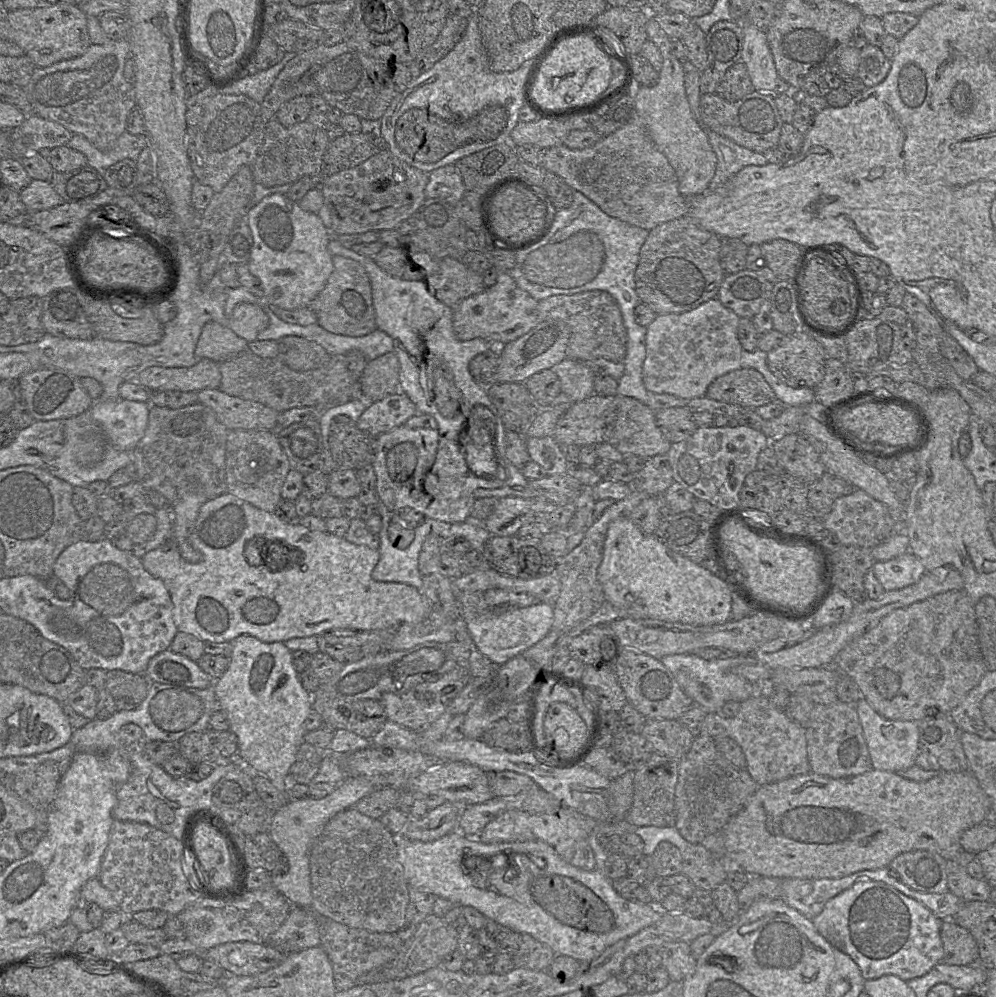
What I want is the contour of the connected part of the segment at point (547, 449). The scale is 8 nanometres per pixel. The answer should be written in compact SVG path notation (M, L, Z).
M552 436L525 438L525 444L531 461L542 467L547 475L566 473L566 458Z

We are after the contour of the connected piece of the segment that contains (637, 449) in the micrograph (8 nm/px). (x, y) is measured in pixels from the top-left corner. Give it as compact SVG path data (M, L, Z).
M617 396L617 416L607 442L623 455L636 455L644 459L666 455L671 443L657 427L654 412L634 398Z

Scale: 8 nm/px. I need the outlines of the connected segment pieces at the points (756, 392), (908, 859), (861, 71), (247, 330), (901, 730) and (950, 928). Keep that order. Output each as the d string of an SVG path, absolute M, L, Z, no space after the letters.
M739 368L720 376L710 384L705 396L740 408L754 409L777 401L770 385L753 368Z
M915 850L895 857L889 869L897 872L901 881L922 893L949 891L947 880L948 861L935 852Z
M867 44L860 50L860 64L855 77L859 78L867 88L881 83L891 69L891 60L887 59L882 50Z
M241 303L234 308L228 328L250 343L258 340L258 334L268 326L269 317L262 307Z
M862 697L856 702L855 707L868 746L873 769L904 772L915 765L919 750L919 731L916 722L885 719L874 711Z
M942 920L940 936L943 945L942 963L969 965L979 963L979 950L971 933L953 920Z

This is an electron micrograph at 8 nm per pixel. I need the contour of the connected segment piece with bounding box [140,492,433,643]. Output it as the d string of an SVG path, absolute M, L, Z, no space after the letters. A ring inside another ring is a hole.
M228 492L202 505L191 532L191 544L201 554L198 563L189 563L182 558L173 537L140 560L144 568L161 579L168 590L178 631L194 635L203 642L231 642L240 635L249 635L265 643L284 643L329 632L391 629L402 624L419 623L433 609L422 590L406 583L380 582L372 578L372 571L380 558L378 550L353 544L327 531L311 531L299 523L286 523L273 512L260 510ZM253 538L260 538L265 547L267 562L258 566L249 565L244 556L245 547ZM271 545L276 553L284 549L277 560L291 553L292 560L285 568L272 568L275 561L274 553L269 549Z

